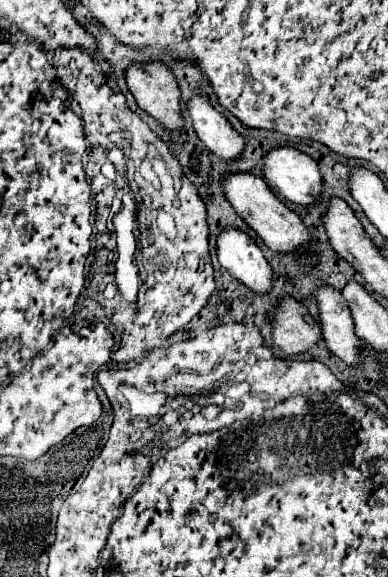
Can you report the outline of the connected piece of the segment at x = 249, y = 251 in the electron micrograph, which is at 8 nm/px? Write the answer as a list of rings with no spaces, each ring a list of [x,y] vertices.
[[[224,228],[216,238],[218,262],[236,280],[254,292],[268,292],[272,284],[272,268],[256,242],[238,228]]]

